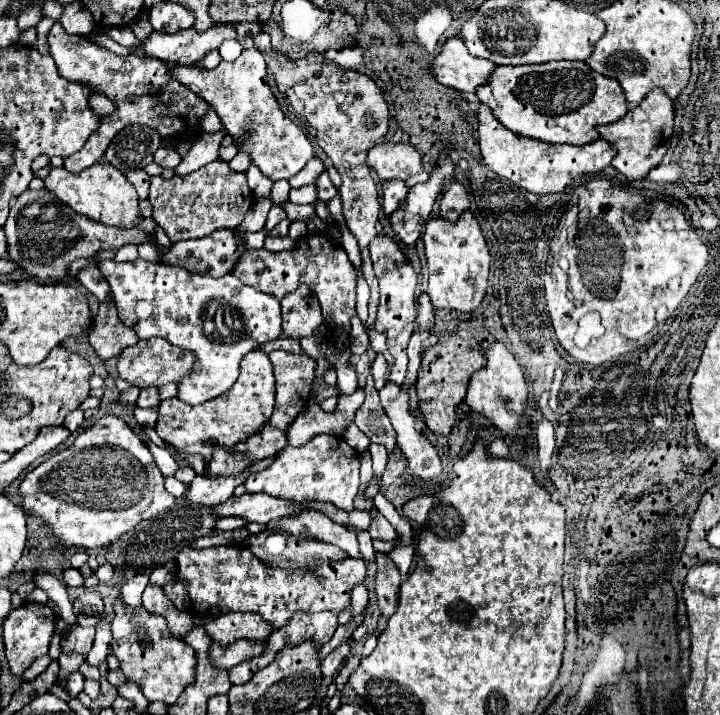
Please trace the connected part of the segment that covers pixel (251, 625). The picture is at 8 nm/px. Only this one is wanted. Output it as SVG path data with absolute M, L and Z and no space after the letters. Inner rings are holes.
M229 612L217 618L211 618L205 622L207 634L227 646L239 638L251 638L251 640L267 640L271 636L273 628L261 616L255 616L253 612Z

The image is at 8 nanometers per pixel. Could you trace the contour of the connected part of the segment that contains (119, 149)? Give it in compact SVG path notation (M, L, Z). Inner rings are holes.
M133 126L119 132L107 152L105 160L121 172L141 170L153 162L155 150L161 146L161 136L147 126Z

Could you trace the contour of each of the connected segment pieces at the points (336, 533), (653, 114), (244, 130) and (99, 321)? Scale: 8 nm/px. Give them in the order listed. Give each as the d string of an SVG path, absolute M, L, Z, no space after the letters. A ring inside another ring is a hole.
M303 510L299 516L271 520L271 524L267 524L267 528L269 530L287 530L293 536L317 538L321 542L335 544L349 558L361 558L357 534L351 528L345 528L345 526L331 522L327 516L323 516L317 510Z
M655 88L651 92L651 96L647 96L637 108L629 110L625 118L621 118L619 122L605 124L605 126L597 128L601 138L617 148L617 156L613 158L613 166L629 180L645 178L649 174L649 170L655 168L663 160L663 156L667 152L669 138L673 134L673 118L675 118L673 106L675 106L673 100L661 88Z
M257 48L243 50L233 62L221 60L213 70L177 66L173 76L213 106L229 136L235 140L247 140L247 144L239 144L239 152L247 152L251 156L251 164L255 164L269 180L289 180L315 156L309 138L289 120L273 96L267 84L267 66Z
M115 302L111 304L99 304L99 312L95 316L95 326L89 334L89 342L99 354L103 362L107 362L113 356L119 356L125 348L135 346L139 338L131 328L127 328L119 318L117 318L117 308Z

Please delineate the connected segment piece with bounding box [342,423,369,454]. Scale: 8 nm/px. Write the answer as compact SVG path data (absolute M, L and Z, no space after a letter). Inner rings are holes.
M354 423L343 432L342 438L351 448L355 448L359 454L363 454L369 446L369 438Z

